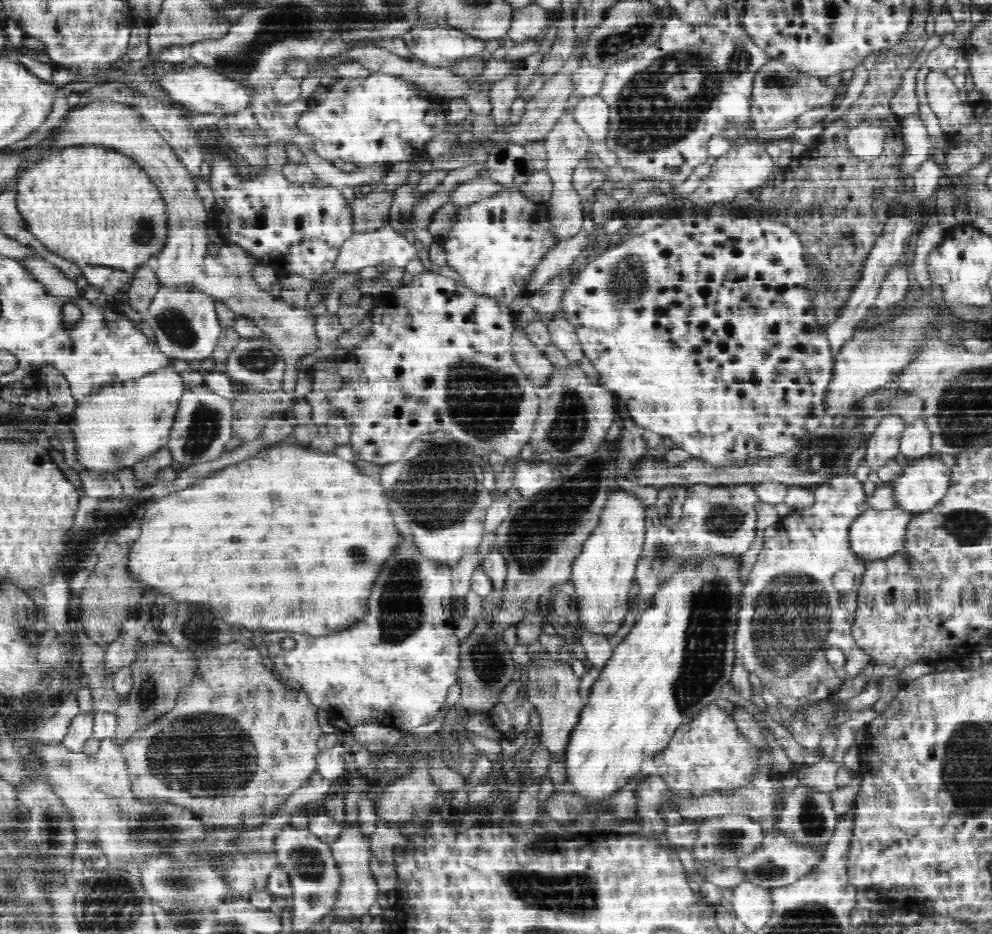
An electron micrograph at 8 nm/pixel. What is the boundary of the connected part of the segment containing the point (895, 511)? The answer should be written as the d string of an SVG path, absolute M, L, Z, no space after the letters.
M898 506L888 510L867 508L850 527L849 537L852 550L868 562L885 559L894 556L900 551L904 551L909 524L918 514L918 512L906 510Z

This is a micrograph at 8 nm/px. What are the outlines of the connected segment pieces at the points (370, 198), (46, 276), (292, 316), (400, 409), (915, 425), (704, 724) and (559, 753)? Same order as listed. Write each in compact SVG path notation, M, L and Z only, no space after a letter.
M382 188L371 191L352 202L353 234L376 231L390 224L389 213L394 202L394 192Z
M34 257L25 260L25 265L33 272L33 275L46 285L47 291L56 296L81 296L80 288L75 279L64 274L57 266L44 260L42 257Z
M95 99L90 102L83 102L79 105L78 110L71 109L65 121L62 123L62 128L59 128L58 146L74 146L74 145L90 145L100 144L106 148L114 148L118 152L124 152L126 156L130 156L132 160L136 160L146 172L148 177L159 188L159 192L167 206L168 215L168 236L163 249L154 257L153 266L157 272L159 281L164 284L182 284L182 282L191 282L197 284L202 292L207 292L214 296L218 301L224 301L238 317L250 319L259 329L265 332L265 337L270 339L282 355L282 360L285 364L284 380L282 380L282 391L288 394L288 398L295 398L295 387L298 380L298 364L304 356L313 354L316 350L324 348L327 342L323 342L318 336L316 330L316 313L314 307L294 307L284 302L281 297L274 297L268 293L268 290L262 290L260 285L254 280L254 268L259 264L258 259L250 254L247 250L240 247L238 244L223 243L220 245L220 250L216 256L208 253L207 246L207 228L208 212L204 209L202 200L198 198L197 188L192 176L188 173L188 169L184 167L178 156L174 154L174 150L166 144L166 140L154 130L148 120L138 118L136 109L132 105L120 104L119 102L106 101L103 99Z
M424 271L416 275L410 286L403 285L400 288L379 294L377 297L379 305L369 314L373 320L372 330L359 347L353 349L345 357L346 362L340 366L340 376L344 378L344 384L338 392L332 394L332 406L342 408L344 414L354 424L350 444L354 446L356 459L360 458L380 465L396 462L404 457L404 452L409 452L409 446L416 441L416 438L420 438L422 434L428 434L428 432L436 432L436 430L444 430L444 432L452 434L462 444L466 444L467 449L472 450L472 454L480 454L481 457L484 456L484 459L487 457L486 454L490 454L490 452L498 452L506 458L522 455L520 450L524 450L524 446L528 446L531 440L534 418L539 410L539 404L538 396L536 396L537 386L528 380L523 372L520 372L519 364L514 362L514 358L512 358L511 340L516 326L513 323L514 314L509 308L500 305L490 297L478 295L462 285L458 286L456 280L433 271Z
M923 419L912 422L910 426L905 426L902 438L898 442L900 454L909 462L933 455L931 432Z
M714 704L704 708L692 722L680 726L666 748L657 751L651 759L672 790L698 794L716 788L732 790L734 786L748 784L757 766L758 752L753 757L754 751L755 746L740 735L731 718Z
M540 647L531 659L533 663L529 666L529 674L525 681L529 685L528 698L535 705L541 719L541 732L537 742L545 745L554 758L566 764L572 732L578 726L586 706L578 691L579 679L570 665L558 664L554 656Z

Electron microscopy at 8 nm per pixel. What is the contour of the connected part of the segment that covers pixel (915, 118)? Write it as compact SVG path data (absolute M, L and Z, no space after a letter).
M917 112L904 117L902 120L902 132L906 142L905 153L903 156L902 170L903 176L910 170L919 169L924 161L930 158L933 153L928 134Z

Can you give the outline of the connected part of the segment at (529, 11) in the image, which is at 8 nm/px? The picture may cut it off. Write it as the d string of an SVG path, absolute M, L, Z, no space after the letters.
M535 2L525 7L518 8L516 20L512 22L510 30L507 32L516 44L524 40L535 39L544 28L548 27L548 13L540 8Z

